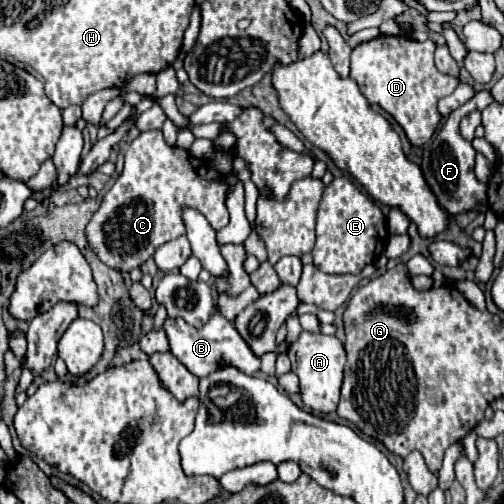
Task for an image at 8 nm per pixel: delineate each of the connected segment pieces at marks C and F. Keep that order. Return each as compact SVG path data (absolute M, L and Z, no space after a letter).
M161 130L141 132L125 150L125 168L119 176L119 180L113 184L113 188L105 194L99 210L93 214L87 236L89 244L93 244L93 250L97 252L99 260L105 262L111 268L117 268L121 272L129 272L137 266L141 266L147 258L153 256L157 246L185 234L185 226L181 222L181 206L197 208L209 224L219 230L221 226L227 226L227 208L225 208L225 190L227 186L221 180L221 174L211 166L207 158L191 158L191 154L183 148L167 146Z
M485 90L479 92L477 96L473 96L473 100L469 100L461 108L457 108L457 112L449 114L449 118L447 118L445 126L441 128L441 132L437 134L437 138L433 138L427 144L427 148L423 150L423 160L421 160L423 178L425 178L427 186L431 188L431 192L435 194L439 206L449 214L463 214L467 210L473 210L477 204L487 202L487 186L483 182L479 182L475 172L473 172L477 152L465 138L461 138L459 120L473 110L487 108L491 102L493 102L493 96Z

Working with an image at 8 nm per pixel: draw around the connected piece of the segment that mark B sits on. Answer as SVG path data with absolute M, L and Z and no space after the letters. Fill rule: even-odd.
M215 314L203 328L193 328L181 318L167 320L165 322L165 332L169 336L171 354L175 354L199 378L207 376L221 362L233 364L235 368L243 370L245 374L255 374L255 372L261 370L261 358L253 354L253 350L243 340L243 336L237 332L237 328L229 320L223 320L221 314Z

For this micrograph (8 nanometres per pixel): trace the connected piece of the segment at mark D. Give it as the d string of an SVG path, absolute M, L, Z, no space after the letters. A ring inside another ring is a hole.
M377 36L351 50L351 78L363 84L361 92L369 104L379 104L401 124L413 146L423 146L431 140L443 118L437 102L459 84L459 80L437 72L433 62L435 48L433 40L417 42L405 36Z

